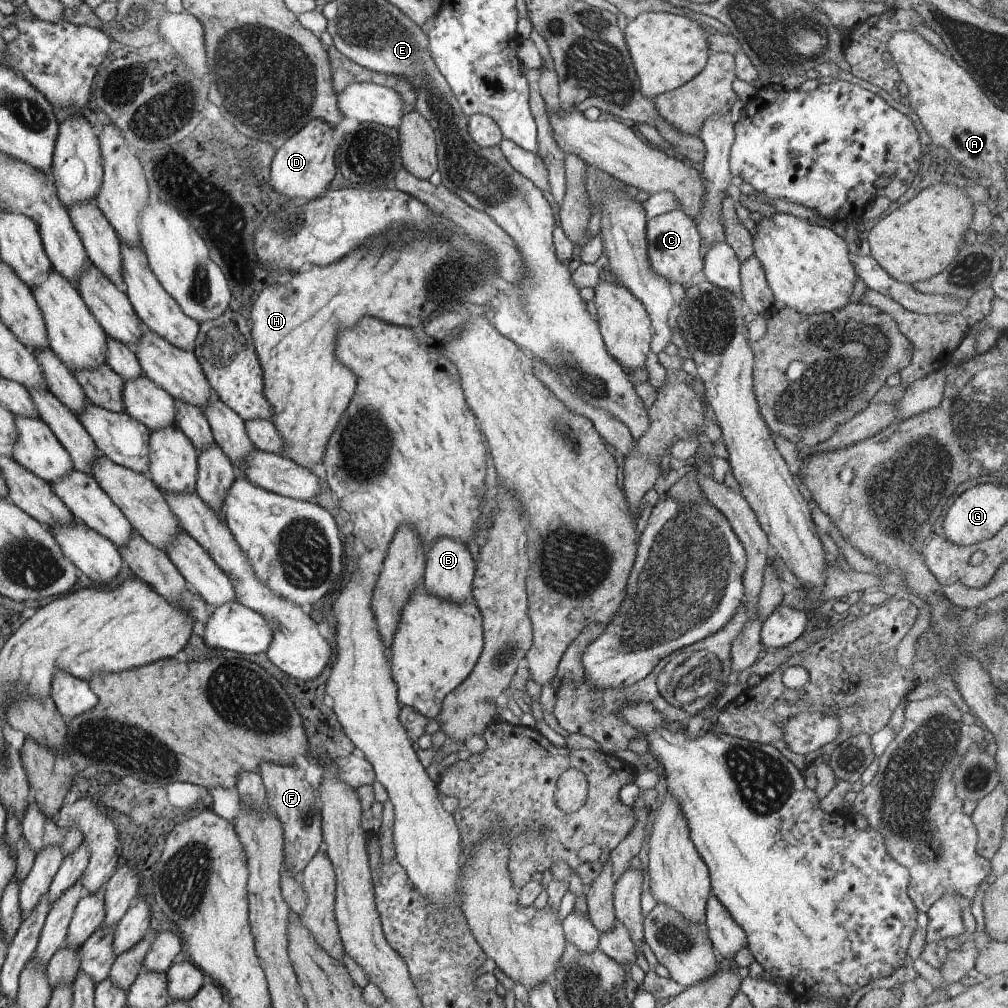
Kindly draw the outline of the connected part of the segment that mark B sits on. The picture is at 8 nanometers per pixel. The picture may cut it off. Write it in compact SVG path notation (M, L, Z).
M450 537L439 538L426 551L425 578L423 580L425 590L447 601L463 603L472 600L475 563L466 543Z

